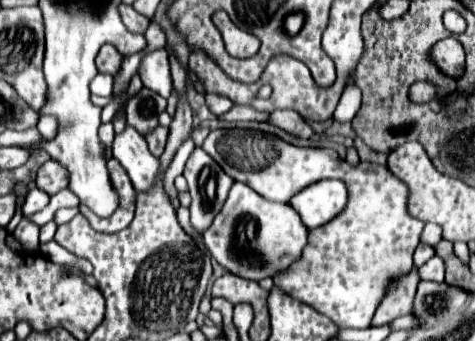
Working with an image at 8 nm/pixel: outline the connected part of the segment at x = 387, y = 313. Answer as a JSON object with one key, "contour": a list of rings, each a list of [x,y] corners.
{"contour":[[[416,265],[406,275],[400,275],[398,279],[394,279],[386,287],[386,295],[376,309],[372,325],[388,325],[396,317],[410,313],[418,281],[420,281],[420,277],[418,277],[418,267]]]}

